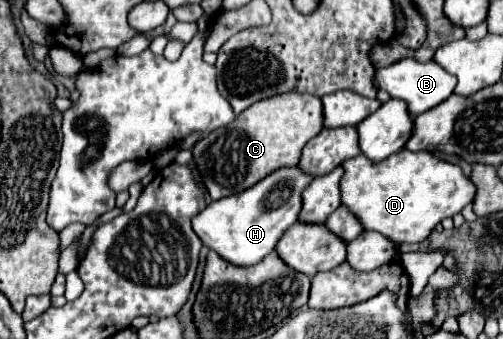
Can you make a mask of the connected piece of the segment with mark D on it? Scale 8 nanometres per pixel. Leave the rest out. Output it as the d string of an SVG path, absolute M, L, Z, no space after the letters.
M398 151L384 161L370 161L364 155L346 159L342 163L346 175L342 177L340 191L342 203L362 219L364 229L380 231L394 243L424 241L430 231L446 217L454 217L474 201L476 185L462 173L460 165L448 163L430 151Z

